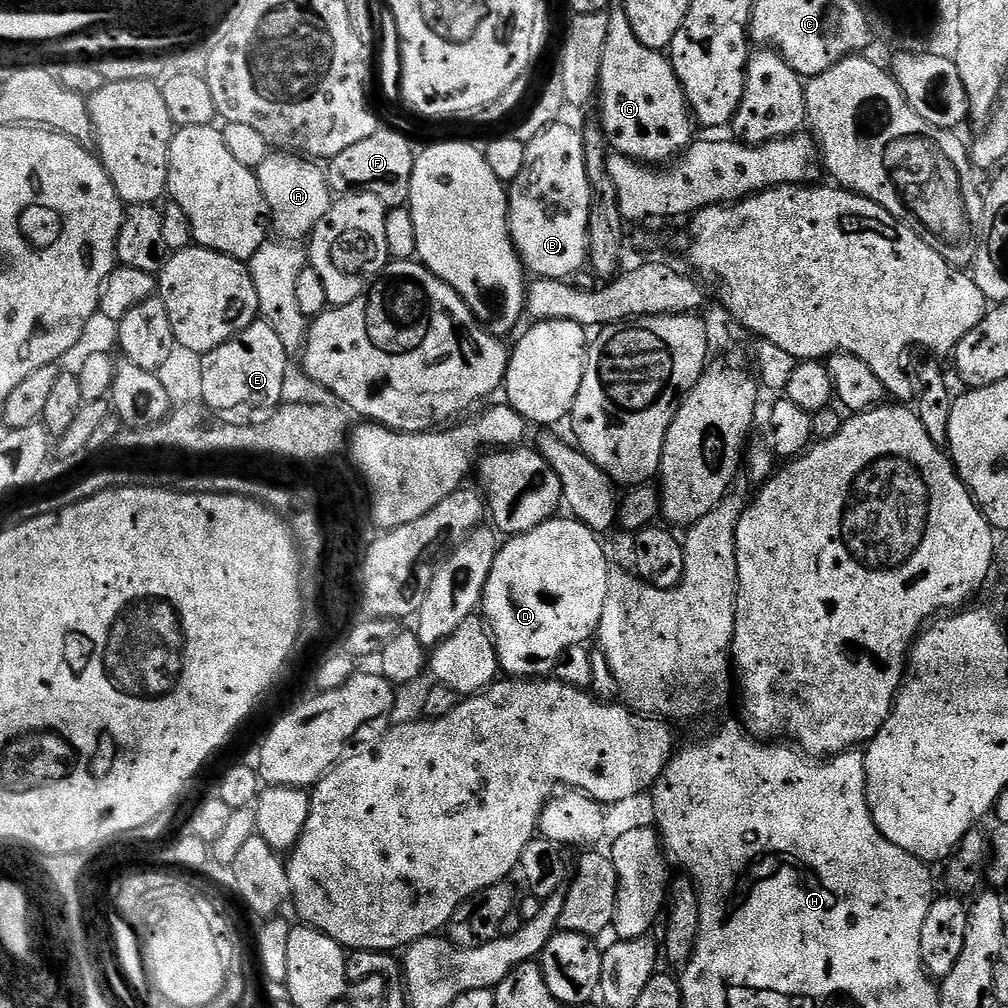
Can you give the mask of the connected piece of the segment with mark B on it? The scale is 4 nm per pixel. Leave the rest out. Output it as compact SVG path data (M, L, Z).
M565 122L551 124L542 134L525 143L526 162L508 188L508 229L525 269L535 277L569 279L588 262L591 186L586 172L581 133Z

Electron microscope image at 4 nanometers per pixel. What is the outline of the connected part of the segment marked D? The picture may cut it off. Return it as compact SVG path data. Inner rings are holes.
M553 518L542 522L529 532L523 532L517 536L505 539L501 543L498 554L494 558L494 566L490 570L490 578L484 587L484 599L482 601L482 616L488 626L488 631L492 634L492 639L496 642L496 657L500 660L501 669L512 678L544 678L549 674L555 673L556 660L568 648L575 644L587 645L588 639L597 635L599 619L602 618L602 606L606 606L606 590L608 589L608 573L610 563L608 556L604 553L604 548L600 545L601 537L590 528L585 528L584 523L575 518L560 520Z

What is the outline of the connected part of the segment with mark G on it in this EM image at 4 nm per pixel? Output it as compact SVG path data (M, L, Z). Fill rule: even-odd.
M622 6L613 7L607 15L609 30L602 50L598 123L619 155L649 166L667 165L694 140L694 117L684 88L674 74L671 59L663 51L638 42L638 34L630 30L630 18Z

